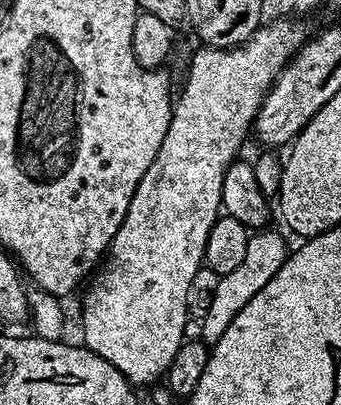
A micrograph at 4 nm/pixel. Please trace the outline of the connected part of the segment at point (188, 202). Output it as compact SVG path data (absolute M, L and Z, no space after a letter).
M286 16L266 21L246 42L224 48L205 46L189 62L189 75L173 103L173 119L169 121L167 136L163 136L163 144L159 144L151 168L143 172L131 208L127 208L127 216L123 224L119 224L119 232L115 232L107 257L92 279L93 287L81 302L83 344L95 352L95 356L103 356L107 364L115 364L134 387L149 388L164 379L171 360L175 360L175 352L179 352L182 342L186 341L189 293L197 273L203 270L207 236L223 210L223 176L229 165L238 161L240 154L237 153L245 137L248 134L250 137L253 122L274 80L307 41L305 26L300 20L297 16Z

